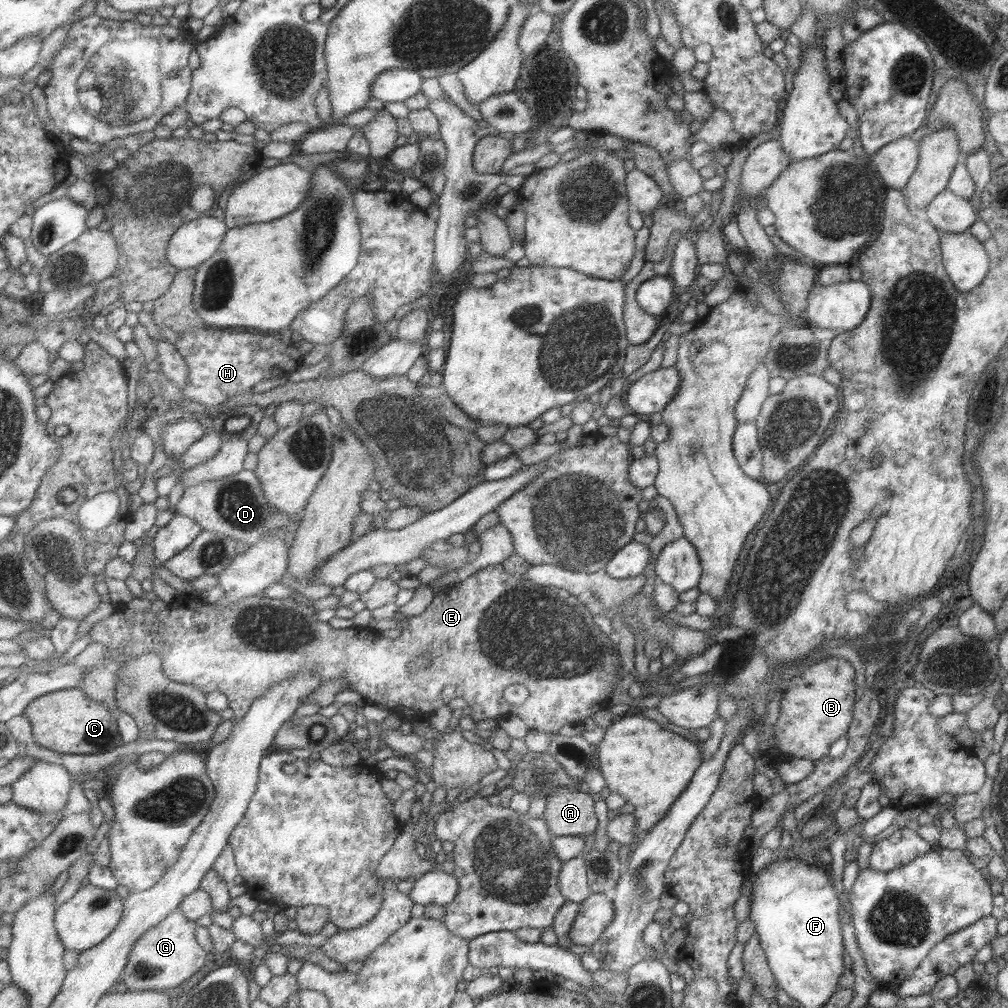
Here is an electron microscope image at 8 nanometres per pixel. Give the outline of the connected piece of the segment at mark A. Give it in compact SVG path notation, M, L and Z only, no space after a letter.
M564 786L549 795L549 807L544 816L550 824L550 830L557 836L590 836L598 828L598 818L594 814L594 798L585 787Z

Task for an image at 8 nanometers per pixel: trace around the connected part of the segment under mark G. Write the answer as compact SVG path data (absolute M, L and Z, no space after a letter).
M181 908L166 920L146 932L134 946L130 962L123 974L129 990L164 990L170 986L182 986L192 976L196 976L206 964L210 952L198 940L200 925L190 920Z

